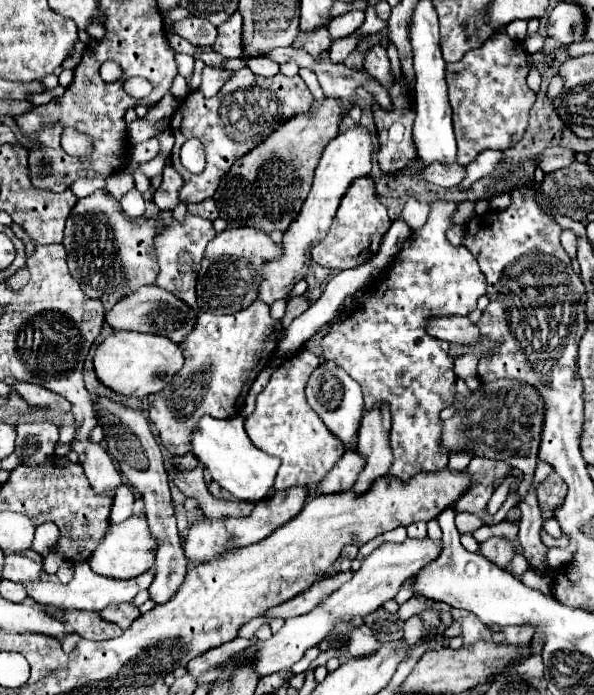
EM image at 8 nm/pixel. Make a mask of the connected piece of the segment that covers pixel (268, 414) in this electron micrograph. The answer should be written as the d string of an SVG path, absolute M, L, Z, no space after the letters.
M303 349L295 357L287 359L279 369L273 371L271 381L259 393L255 413L245 419L245 431L247 431L249 439L253 441L253 445L257 449L261 449L261 451L269 453L269 455L275 455L275 457L281 459L281 464L274 481L275 491L287 489L293 485L307 485L307 487L319 485L319 481L327 475L327 471L345 453L345 445L337 437L333 437L333 433L329 433L329 429L325 427L325 423L317 417L317 413L309 407L309 403L305 399L305 383L307 383L307 377L315 371L315 367L319 363L321 363L321 359L315 353L307 351L307 349Z

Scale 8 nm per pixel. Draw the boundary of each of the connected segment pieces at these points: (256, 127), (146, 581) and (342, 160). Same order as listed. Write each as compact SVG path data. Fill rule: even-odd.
M249 67L235 71L233 77L223 85L223 89L211 99L205 99L199 91L191 91L171 115L171 133L175 137L171 163L185 179L185 185L181 189L181 201L201 203L213 197L221 183L221 177L239 157L243 157L255 145L267 139L271 131L275 131L295 113L305 113L311 103L313 95L299 75L285 77L283 73L277 73L273 77L259 77L251 73ZM191 137L199 139L207 153L207 167L201 175L193 175L179 161L179 147Z
M79 563L79 565L75 565L75 577L67 585L39 579L35 585L25 585L25 589L27 589L29 597L35 599L41 605L59 605L59 607L77 609L77 611L99 611L99 609L105 609L105 605L109 605L109 603L125 603L125 601L131 601L139 591L149 589L153 577L155 577L155 571L153 569L151 571L145 571L143 575L137 575L133 579L101 577L101 575L93 573L87 563Z
M361 125L347 129L345 133L335 137L325 147L323 157L319 161L319 167L315 171L315 181L313 181L313 187L309 191L309 197L305 199L305 203L303 203L299 215L295 217L295 221L291 223L291 227L283 233L283 243L281 243L283 253L263 265L263 281L259 287L259 299L263 303L271 305L277 299L287 299L293 285L299 279L303 279L303 275L309 267L309 261L311 261L311 247L317 245L329 233L331 221L333 221L335 211L343 199L343 193L347 193L347 189L351 187L351 183L355 179L369 175L371 151L373 151L371 135Z

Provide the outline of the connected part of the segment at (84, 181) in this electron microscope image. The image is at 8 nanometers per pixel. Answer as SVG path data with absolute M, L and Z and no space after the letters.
M87 175L87 177L81 177L75 181L75 185L71 185L71 191L77 195L77 197L87 197L91 193L95 193L97 189L101 189L105 185L105 177L99 177L99 175Z

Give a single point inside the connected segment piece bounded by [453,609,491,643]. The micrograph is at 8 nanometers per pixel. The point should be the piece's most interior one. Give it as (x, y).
(473, 630)

